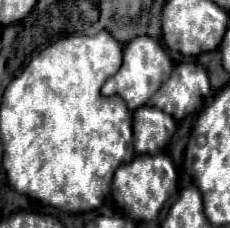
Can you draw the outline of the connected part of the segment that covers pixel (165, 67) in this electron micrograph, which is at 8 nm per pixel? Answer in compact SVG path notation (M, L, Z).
M141 35L141 37L135 37L133 41L129 41L123 47L123 65L121 65L121 69L113 77L109 77L105 81L101 93L105 97L119 95L127 103L129 111L135 111L137 107L147 105L147 101L151 99L151 95L171 75L171 71L173 71L173 61L163 51L163 47L155 39L151 39L149 35Z

